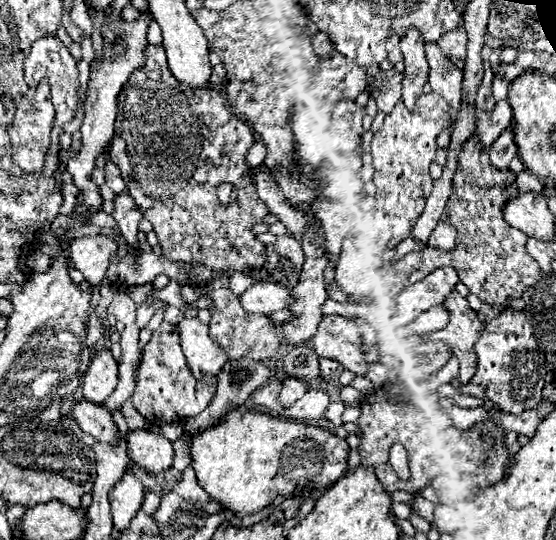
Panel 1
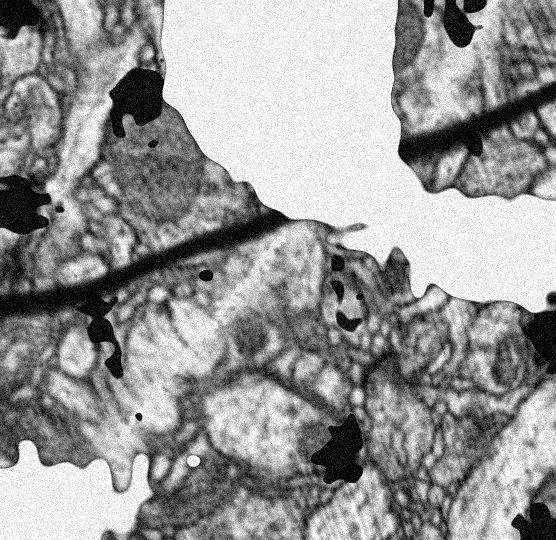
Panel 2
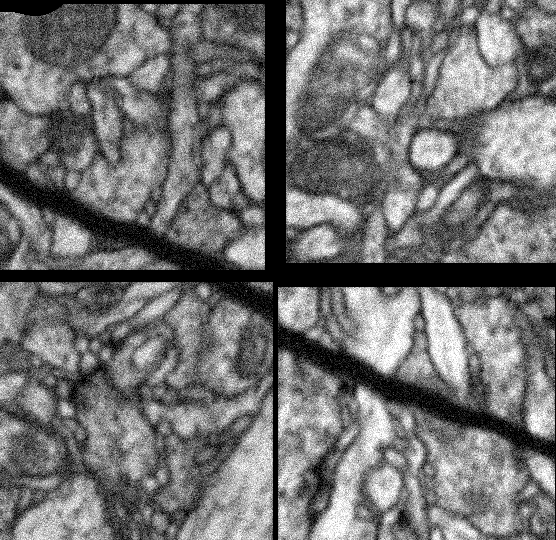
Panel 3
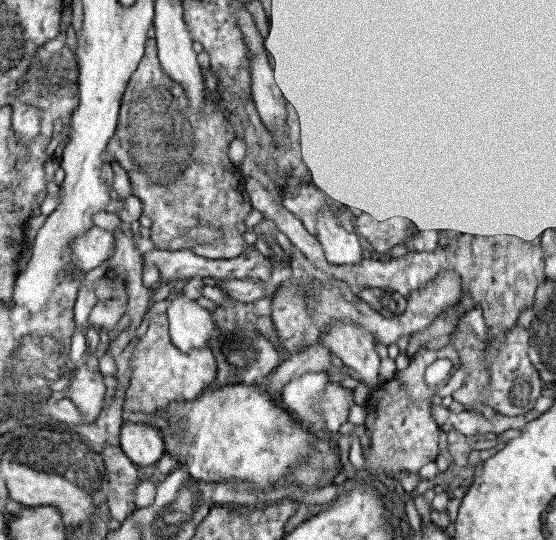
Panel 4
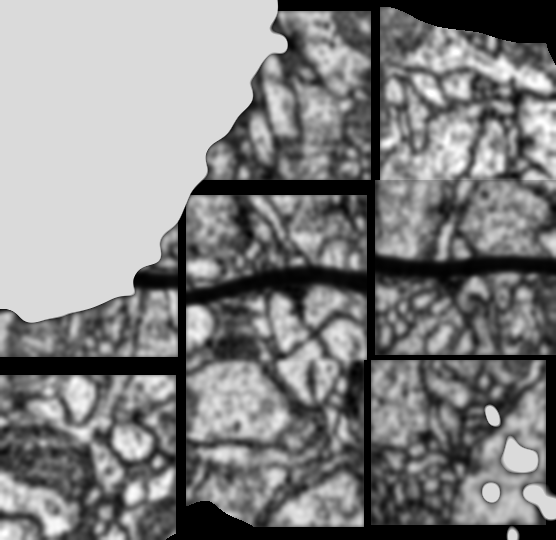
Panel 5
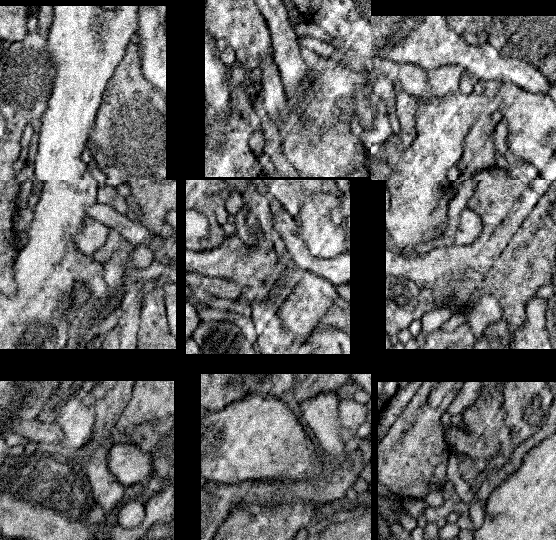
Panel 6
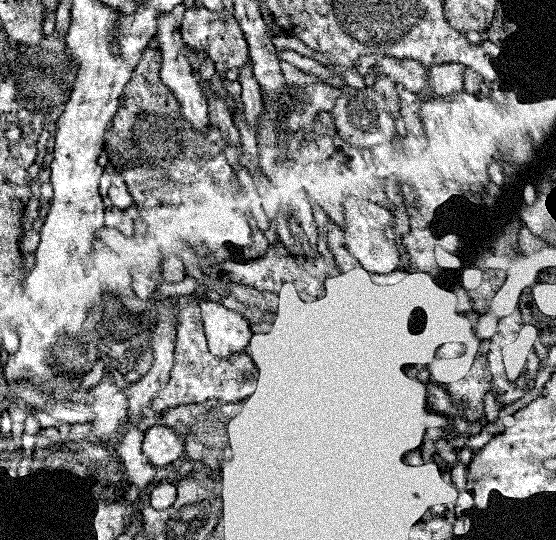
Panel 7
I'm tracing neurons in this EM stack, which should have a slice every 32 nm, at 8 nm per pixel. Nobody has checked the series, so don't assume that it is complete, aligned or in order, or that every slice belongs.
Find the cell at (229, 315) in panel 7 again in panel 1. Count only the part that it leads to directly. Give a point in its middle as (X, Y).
(203, 355)

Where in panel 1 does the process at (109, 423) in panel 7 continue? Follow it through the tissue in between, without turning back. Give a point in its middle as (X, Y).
(103, 378)

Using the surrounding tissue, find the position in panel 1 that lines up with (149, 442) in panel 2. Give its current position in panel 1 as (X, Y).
(144, 481)

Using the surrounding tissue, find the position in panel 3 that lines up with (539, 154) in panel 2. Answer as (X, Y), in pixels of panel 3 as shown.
(233, 216)

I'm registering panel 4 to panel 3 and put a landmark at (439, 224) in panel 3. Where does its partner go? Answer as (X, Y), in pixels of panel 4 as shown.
(158, 522)

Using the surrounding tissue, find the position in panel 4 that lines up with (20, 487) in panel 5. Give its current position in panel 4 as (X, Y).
(39, 479)

